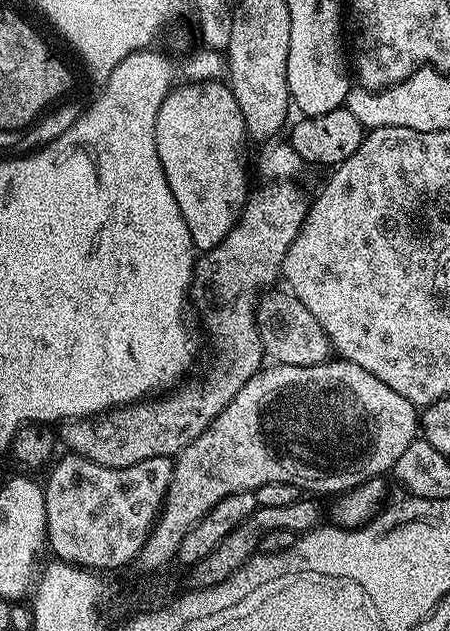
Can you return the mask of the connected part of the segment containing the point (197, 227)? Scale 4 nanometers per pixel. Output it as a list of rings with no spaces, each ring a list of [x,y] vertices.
[[[223,81],[172,87],[157,111],[155,140],[165,181],[173,189],[177,209],[185,217],[196,252],[213,249],[233,229],[249,194],[247,159],[243,156],[249,136],[237,97],[233,97],[230,86]]]

